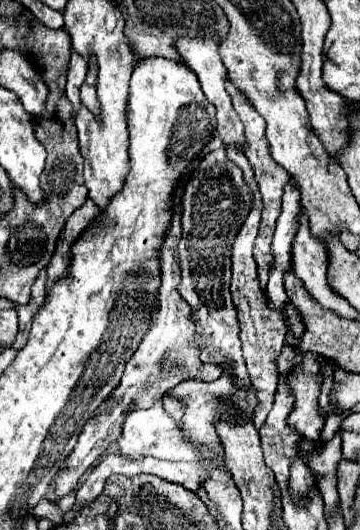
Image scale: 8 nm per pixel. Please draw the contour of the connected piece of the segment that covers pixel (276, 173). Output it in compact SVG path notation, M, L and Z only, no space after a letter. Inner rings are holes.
M226 83L228 85L228 93L232 97L232 103L234 103L234 109L238 113L238 117L242 119L244 123L244 135L246 135L246 157L254 169L254 175L256 175L256 181L258 181L258 187L260 187L260 193L262 193L262 199L264 199L264 209L262 209L262 223L260 223L260 233L258 233L258 239L256 239L256 247L254 247L254 255L256 255L256 263L258 263L258 275L260 275L260 283L262 283L262 289L266 289L266 281L268 281L268 269L272 265L272 251L270 251L270 245L272 245L272 233L276 229L276 219L280 215L280 201L282 201L282 191L284 191L284 185L290 181L290 175L288 171L278 165L272 155L270 155L270 145L268 145L268 139L264 135L264 119L260 119L260 115L252 109L252 105L244 99L244 95L232 85L232 83Z

